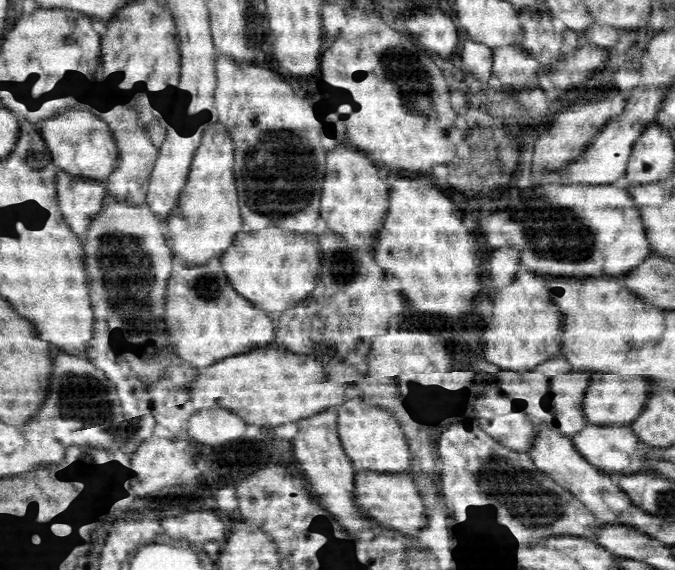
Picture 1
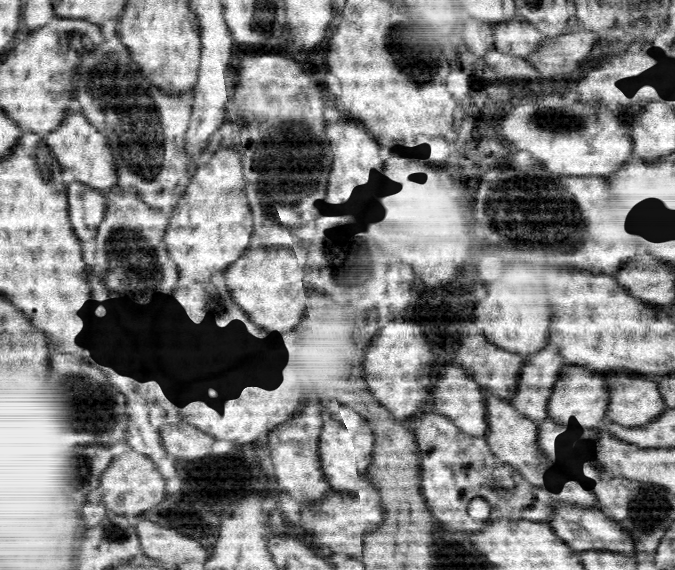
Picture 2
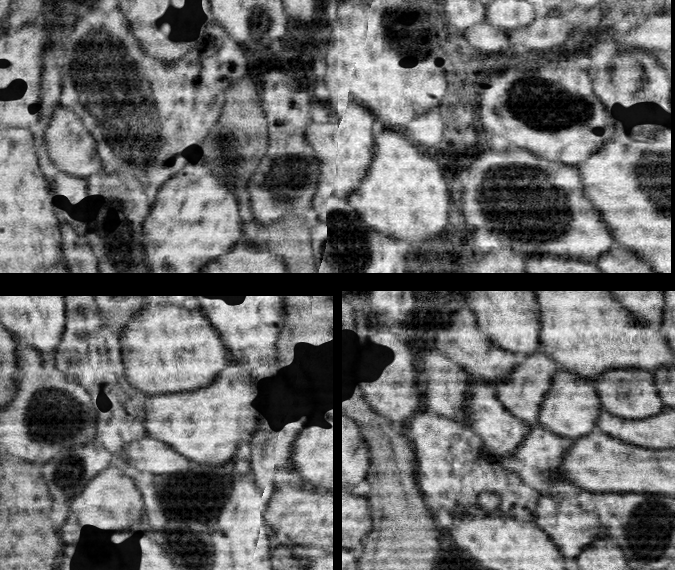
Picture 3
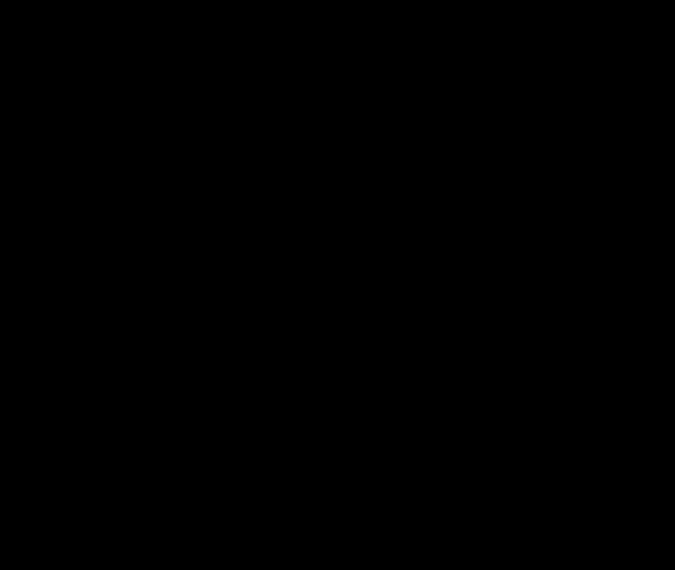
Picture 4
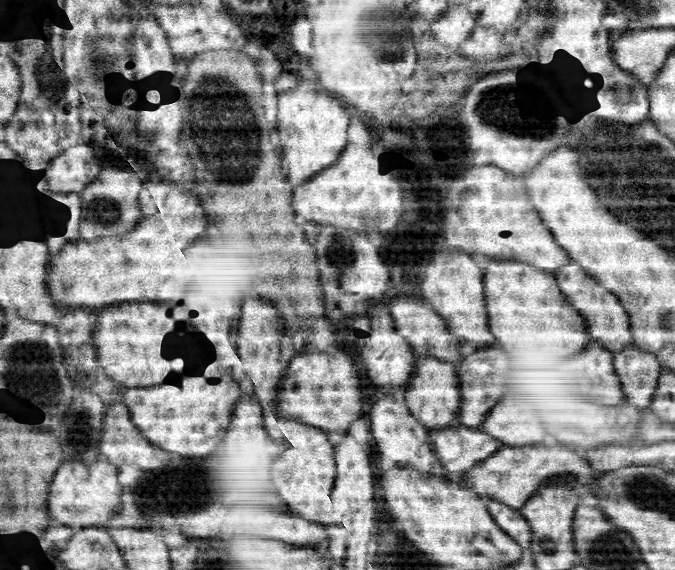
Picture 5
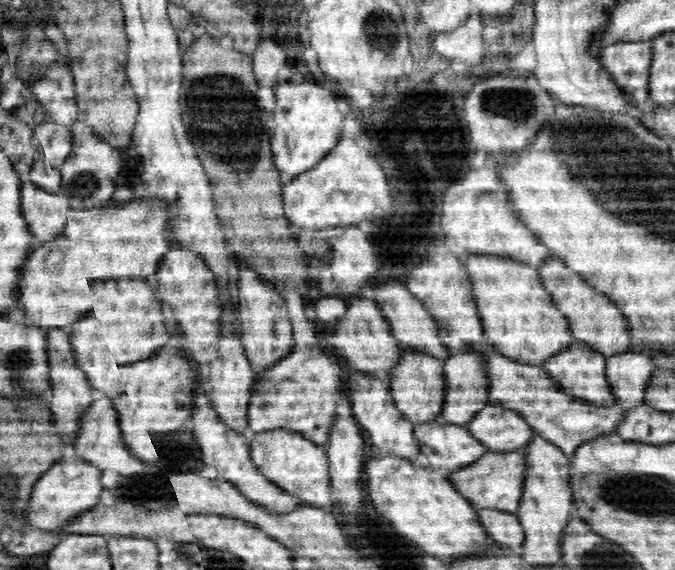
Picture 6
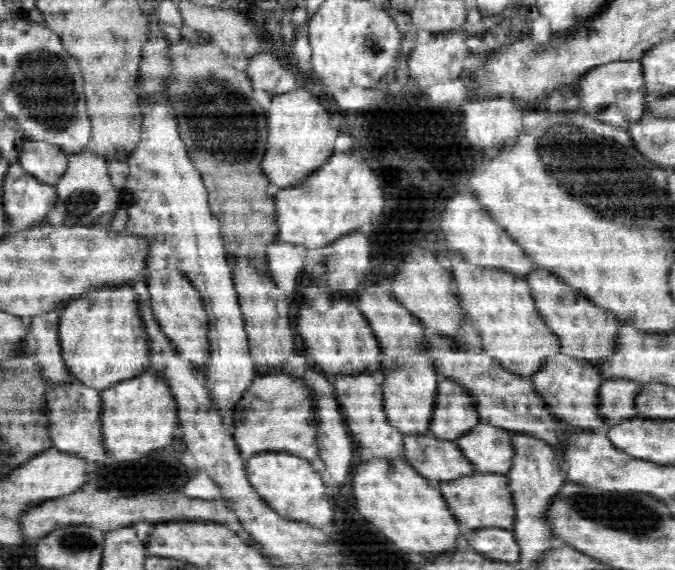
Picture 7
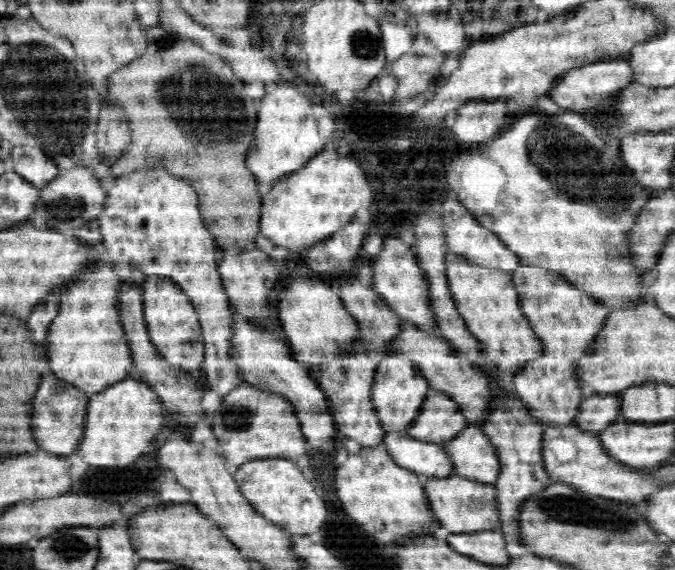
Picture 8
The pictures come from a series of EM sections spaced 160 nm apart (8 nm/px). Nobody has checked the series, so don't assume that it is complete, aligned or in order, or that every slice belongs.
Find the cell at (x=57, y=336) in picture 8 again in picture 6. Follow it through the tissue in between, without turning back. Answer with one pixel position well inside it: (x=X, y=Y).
(x=111, y=321)

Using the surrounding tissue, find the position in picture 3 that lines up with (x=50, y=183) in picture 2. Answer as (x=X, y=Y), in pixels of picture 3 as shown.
(x=44, y=173)

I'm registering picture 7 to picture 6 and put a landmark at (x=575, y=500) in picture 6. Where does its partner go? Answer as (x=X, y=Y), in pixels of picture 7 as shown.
(x=580, y=514)

